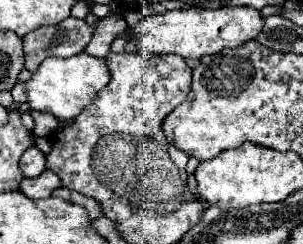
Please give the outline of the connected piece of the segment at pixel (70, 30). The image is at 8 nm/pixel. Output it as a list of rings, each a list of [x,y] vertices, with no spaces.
[[[68,17],[60,25],[40,27],[24,37],[26,69],[32,73],[48,57],[72,57],[82,53],[92,39],[92,27],[84,19]]]

